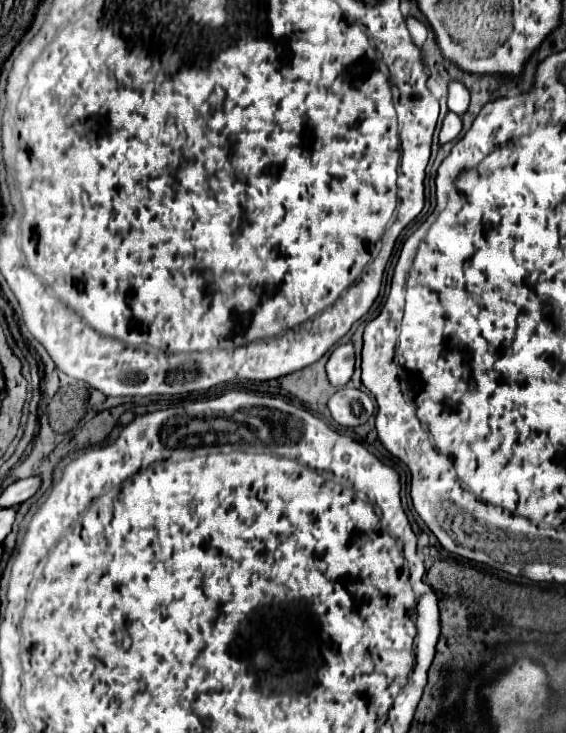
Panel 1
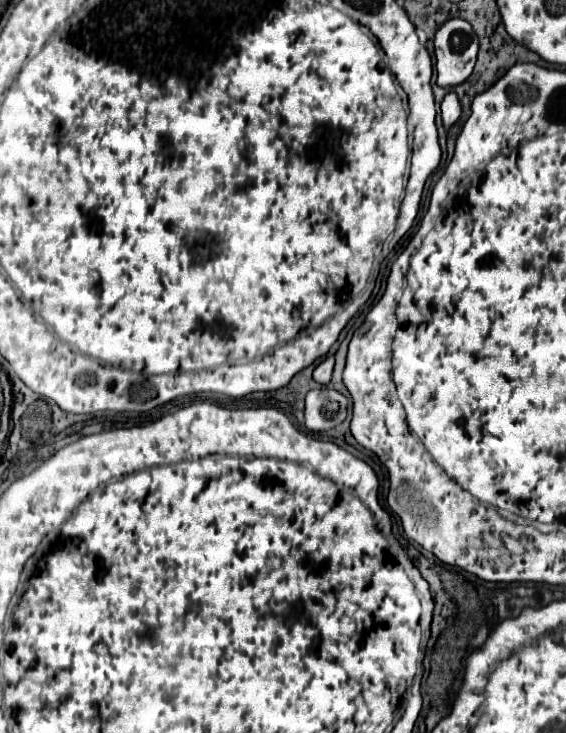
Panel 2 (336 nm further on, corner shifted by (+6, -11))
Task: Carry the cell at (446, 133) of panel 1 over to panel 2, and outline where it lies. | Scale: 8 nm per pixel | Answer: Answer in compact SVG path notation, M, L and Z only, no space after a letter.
M447 94L441 102L441 116L443 116L443 126L449 130L453 124L459 122L461 118L461 104L455 94Z

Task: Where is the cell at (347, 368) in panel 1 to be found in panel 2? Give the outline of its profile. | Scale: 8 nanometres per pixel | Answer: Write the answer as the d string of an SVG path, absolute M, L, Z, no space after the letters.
M327 356L319 362L319 366L315 368L313 372L313 378L315 382L319 382L321 386L327 386L331 382L331 376L333 376L333 364L335 364L335 358L333 356Z

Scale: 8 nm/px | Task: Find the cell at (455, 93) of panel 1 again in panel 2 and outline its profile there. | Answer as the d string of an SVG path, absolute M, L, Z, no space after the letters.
M463 18L445 22L435 34L437 86L453 88L463 84L475 66L479 40L471 24Z

